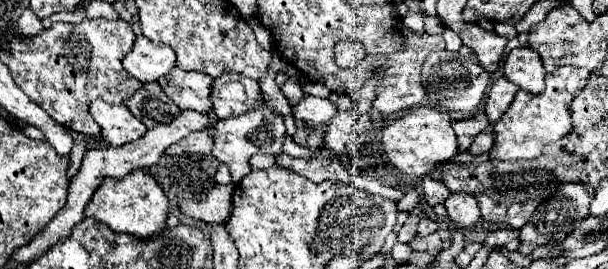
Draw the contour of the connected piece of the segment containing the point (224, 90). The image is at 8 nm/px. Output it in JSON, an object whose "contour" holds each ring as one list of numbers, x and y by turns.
{"contour":[[222,74,212,86,212,110,219,119,252,112,262,102,262,90,256,80,240,74]]}

